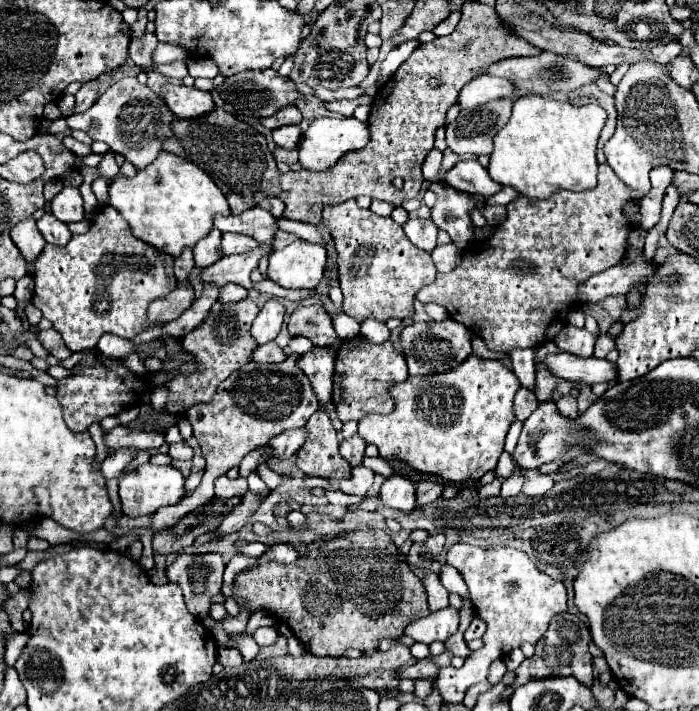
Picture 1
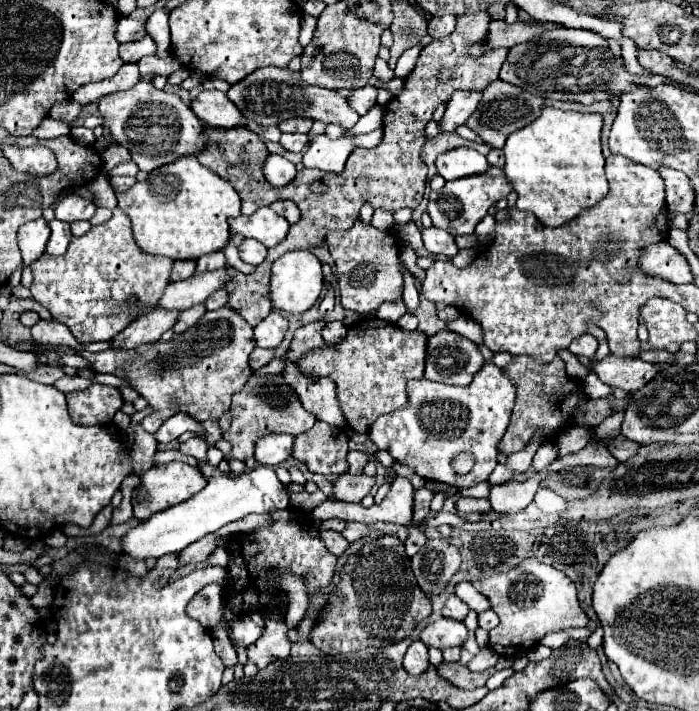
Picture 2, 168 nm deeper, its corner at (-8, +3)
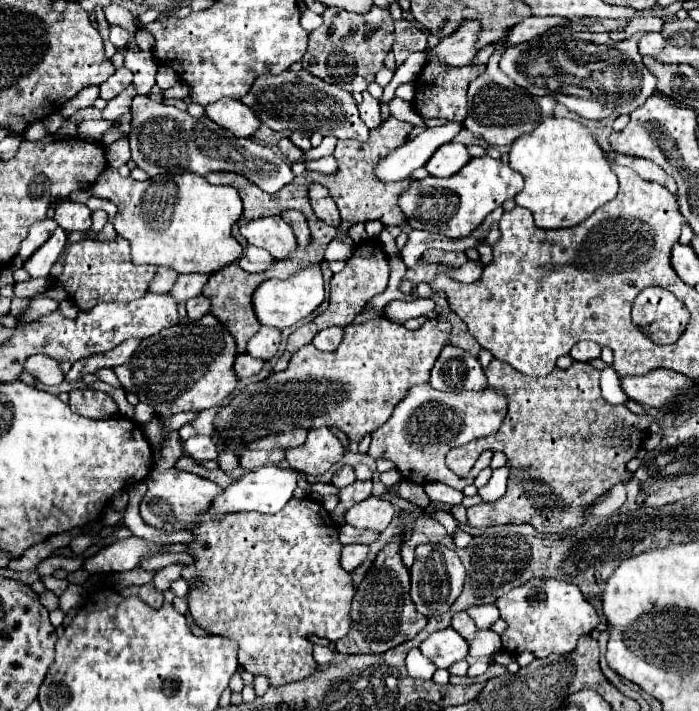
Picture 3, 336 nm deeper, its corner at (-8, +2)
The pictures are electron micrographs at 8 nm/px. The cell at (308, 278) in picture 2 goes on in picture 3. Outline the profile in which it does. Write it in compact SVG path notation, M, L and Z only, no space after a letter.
M318 266L304 268L288 280L276 280L276 278L264 280L252 294L254 314L260 322L260 326L272 326L276 330L294 326L302 318L310 316L322 302L324 302L324 286L322 286L322 274L320 274Z

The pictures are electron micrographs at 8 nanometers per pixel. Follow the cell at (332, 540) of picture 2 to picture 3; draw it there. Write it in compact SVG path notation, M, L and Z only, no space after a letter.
M350 544L350 546L344 546L342 550L342 568L346 572L354 572L368 556L370 548L364 546L364 544Z

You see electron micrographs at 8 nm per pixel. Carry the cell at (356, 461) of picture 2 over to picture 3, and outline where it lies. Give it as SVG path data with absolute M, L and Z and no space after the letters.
M344 466L344 468L340 468L334 476L332 476L332 484L336 486L336 488L344 488L344 486L348 486L348 484L352 484L356 478L354 478L354 470L350 468L350 466Z

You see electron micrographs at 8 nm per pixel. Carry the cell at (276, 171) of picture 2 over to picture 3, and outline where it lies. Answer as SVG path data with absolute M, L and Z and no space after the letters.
M134 96L132 102L132 132L128 134L132 160L148 176L156 174L200 174L234 172L248 178L268 194L278 192L294 180L294 172L286 160L270 148L260 146L250 138L236 138L232 132L214 124L208 116L192 118L188 112L174 106L154 102L148 96Z

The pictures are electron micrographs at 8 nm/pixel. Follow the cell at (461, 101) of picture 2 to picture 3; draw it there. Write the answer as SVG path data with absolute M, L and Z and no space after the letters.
M446 122L444 126L422 130L412 140L404 142L394 152L380 158L374 170L376 178L380 182L400 182L408 178L412 170L428 162L428 158L434 154L436 148L440 148L446 142L452 142L460 130L462 130L462 124L458 122Z

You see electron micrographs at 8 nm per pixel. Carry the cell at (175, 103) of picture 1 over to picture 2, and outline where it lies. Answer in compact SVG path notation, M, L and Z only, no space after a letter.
M200 91L196 99L190 101L196 117L208 127L238 127L244 125L244 119L236 105L222 91Z

